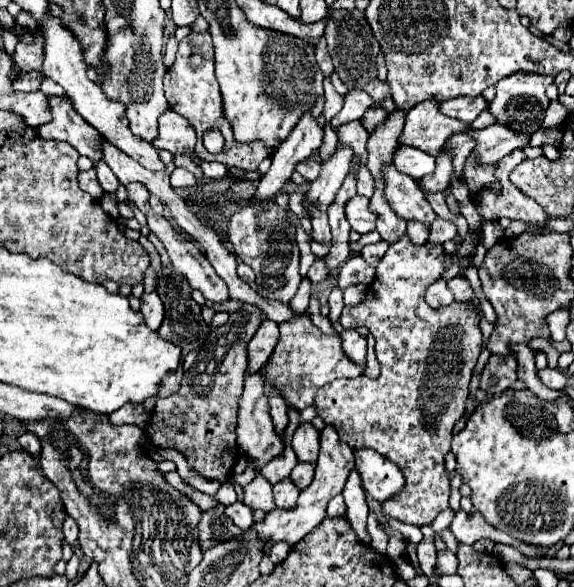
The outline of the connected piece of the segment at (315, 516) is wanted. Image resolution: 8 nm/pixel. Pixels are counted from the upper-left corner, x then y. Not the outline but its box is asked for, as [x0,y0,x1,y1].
[253,426,353,546]

